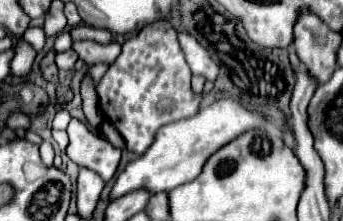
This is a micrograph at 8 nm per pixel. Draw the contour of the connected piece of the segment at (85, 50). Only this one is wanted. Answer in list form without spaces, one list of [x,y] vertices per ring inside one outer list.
[[[79,40],[79,42],[73,42],[71,48],[87,64],[99,64],[99,62],[111,64],[111,62],[115,62],[115,58],[121,52],[121,44],[119,42],[109,42],[107,46],[103,46],[103,44],[97,44],[93,40]]]

